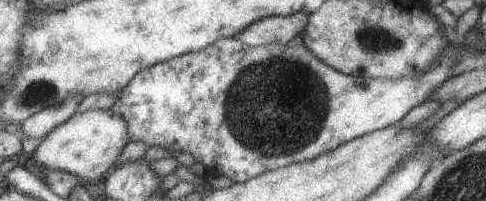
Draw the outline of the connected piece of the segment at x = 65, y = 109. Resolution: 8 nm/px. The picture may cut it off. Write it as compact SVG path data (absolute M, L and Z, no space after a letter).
M70 94L62 104L50 106L19 125L30 138L46 138L58 126L62 126L80 112L86 94Z

